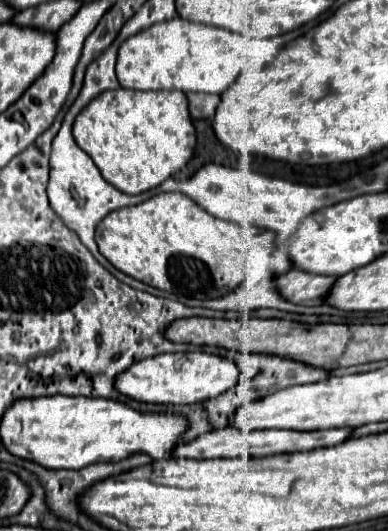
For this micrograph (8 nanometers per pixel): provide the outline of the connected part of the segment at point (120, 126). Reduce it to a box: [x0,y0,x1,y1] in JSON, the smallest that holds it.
[73,90,195,194]

